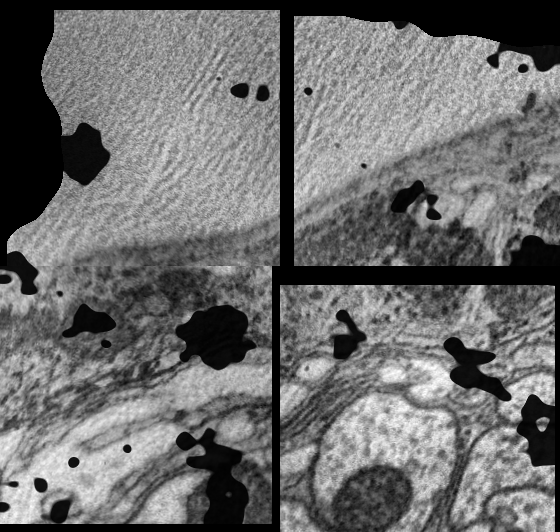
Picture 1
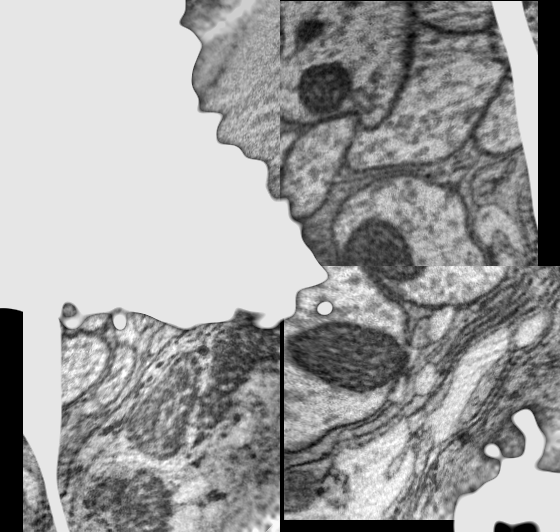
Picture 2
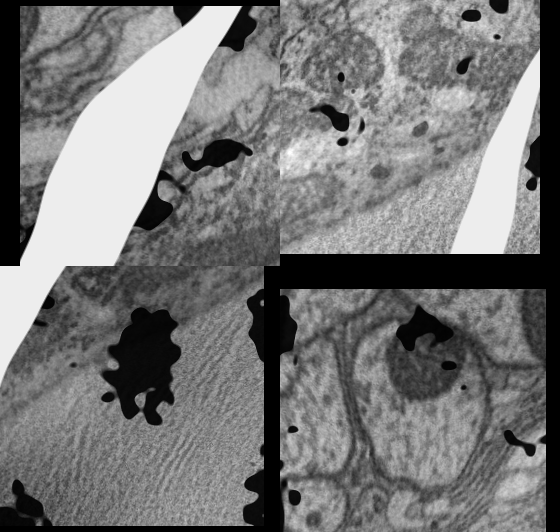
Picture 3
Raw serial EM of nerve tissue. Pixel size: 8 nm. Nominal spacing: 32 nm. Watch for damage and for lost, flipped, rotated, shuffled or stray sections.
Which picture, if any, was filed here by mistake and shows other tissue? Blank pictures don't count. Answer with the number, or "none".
none

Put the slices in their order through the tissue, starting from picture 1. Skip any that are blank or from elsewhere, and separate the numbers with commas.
1, 2, 3

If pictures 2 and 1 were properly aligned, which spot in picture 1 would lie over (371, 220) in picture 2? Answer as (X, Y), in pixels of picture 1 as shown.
(409, 502)

